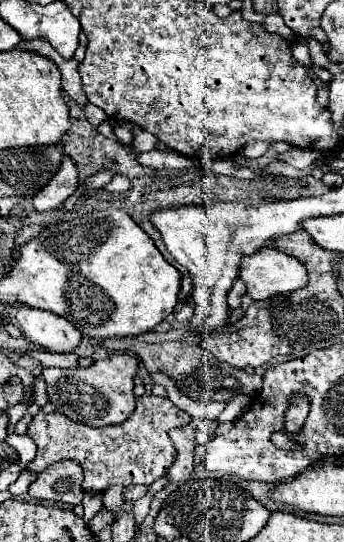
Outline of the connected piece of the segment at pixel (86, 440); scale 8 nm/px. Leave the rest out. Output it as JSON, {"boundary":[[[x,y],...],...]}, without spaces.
{"boundary":[[[154,394],[138,396],[132,416],[118,426],[106,428],[90,428],[86,424],[66,418],[60,412],[38,412],[28,426],[28,436],[36,442],[38,454],[32,462],[26,464],[24,470],[38,474],[58,460],[76,460],[84,470],[84,492],[106,492],[110,486],[116,484],[122,484],[124,488],[134,484],[150,486],[152,482],[162,478],[166,470],[174,464],[176,450],[168,438],[168,430],[184,426],[190,420],[190,414],[174,406],[168,398]]]}

